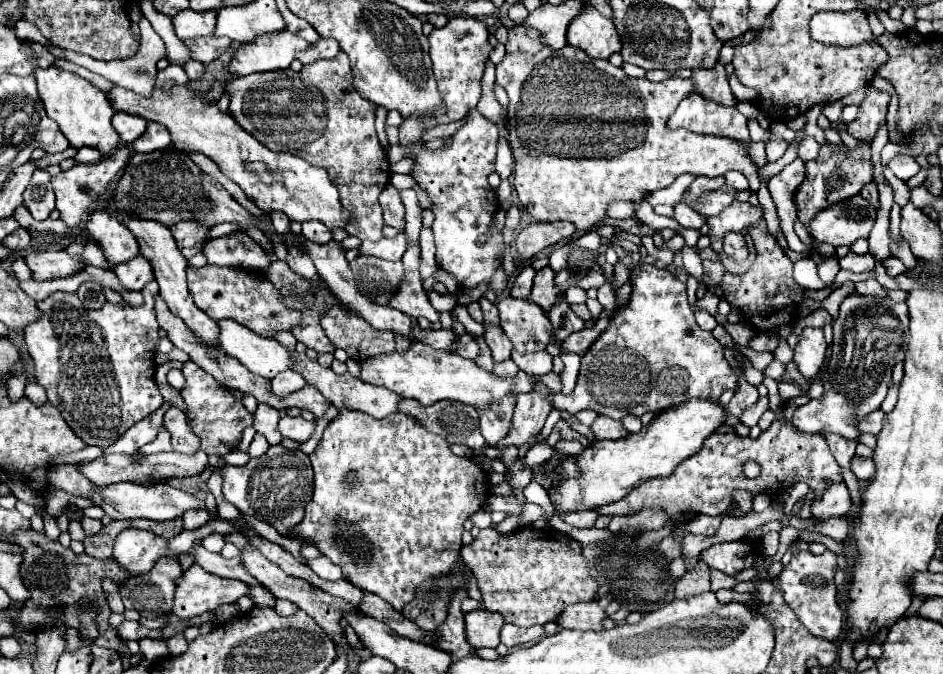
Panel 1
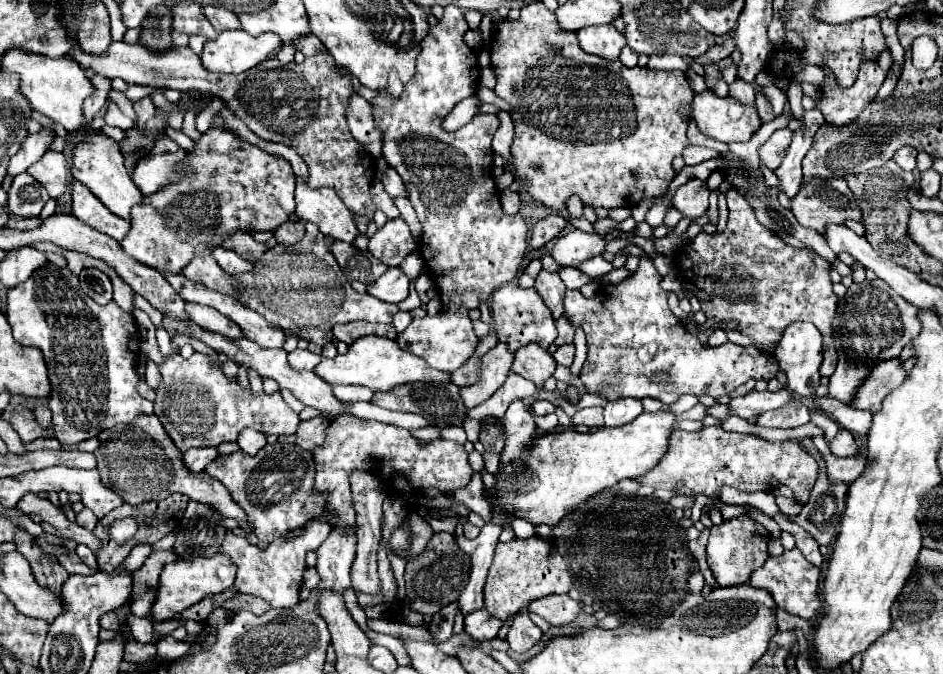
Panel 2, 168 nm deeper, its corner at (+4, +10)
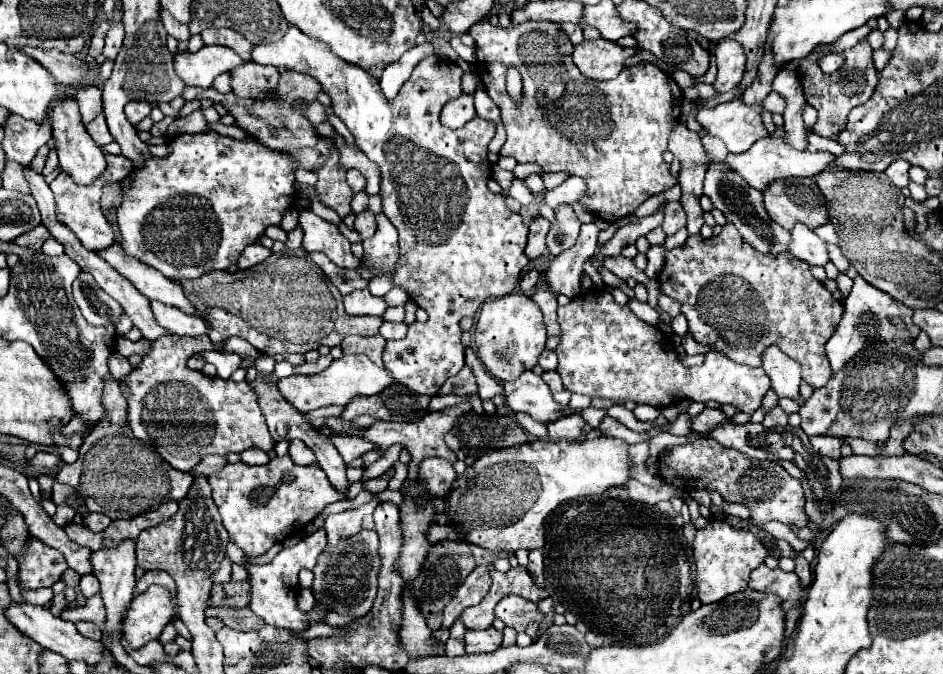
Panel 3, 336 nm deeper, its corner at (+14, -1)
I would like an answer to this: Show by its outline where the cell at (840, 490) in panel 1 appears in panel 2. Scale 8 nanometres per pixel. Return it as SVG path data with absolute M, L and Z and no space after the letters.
M823 436L813 437L813 443L815 443L815 447L821 451L821 455L825 459L827 477L831 479L831 483L851 485L857 479L857 475L863 473L863 469L865 469L865 453L841 459L841 457L831 455L831 451L829 451L829 447L827 447Z

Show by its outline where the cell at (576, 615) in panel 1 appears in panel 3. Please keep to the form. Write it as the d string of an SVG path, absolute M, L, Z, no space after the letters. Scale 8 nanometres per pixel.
M505 596L497 606L495 606L495 616L505 624L515 628L517 632L523 632L527 628L527 624L533 622L541 622L545 616L537 610L537 604L521 598L521 596Z

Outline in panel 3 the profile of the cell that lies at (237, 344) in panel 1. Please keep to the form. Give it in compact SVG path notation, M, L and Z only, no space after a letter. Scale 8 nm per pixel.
M151 302L153 316L157 318L159 326L165 326L165 330L177 334L177 336L203 336L207 334L207 324L189 314L181 314L175 306L165 306L161 302Z

